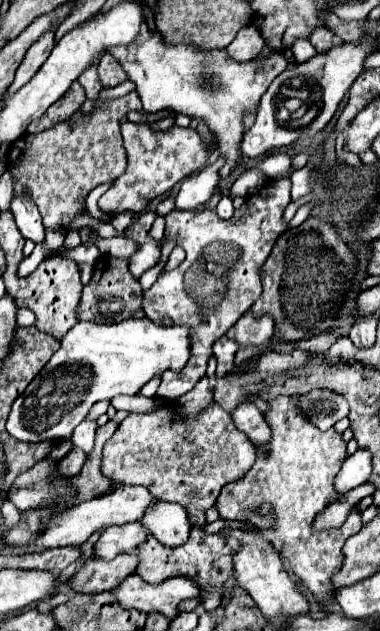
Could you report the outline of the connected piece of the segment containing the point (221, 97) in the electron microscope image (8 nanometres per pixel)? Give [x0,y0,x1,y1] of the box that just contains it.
[110,24,288,178]

